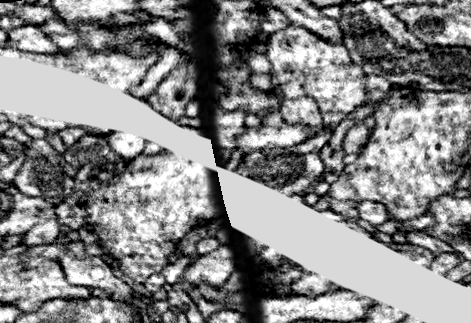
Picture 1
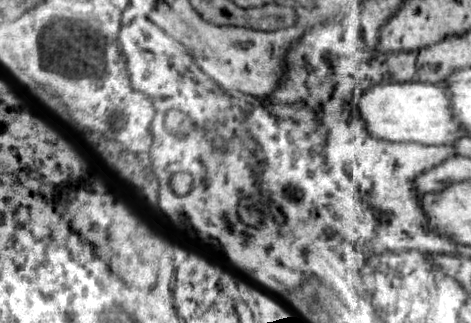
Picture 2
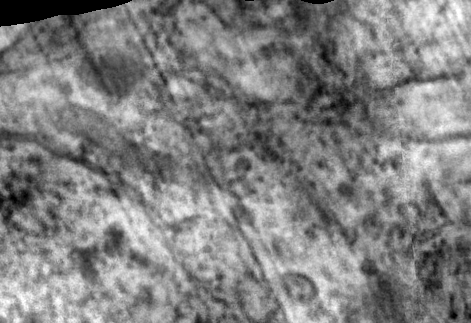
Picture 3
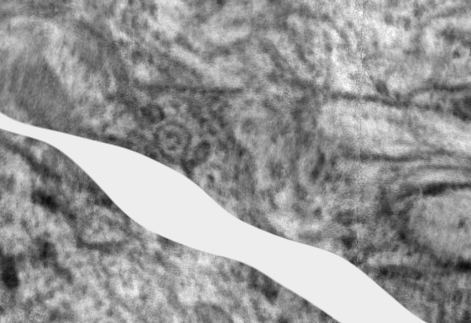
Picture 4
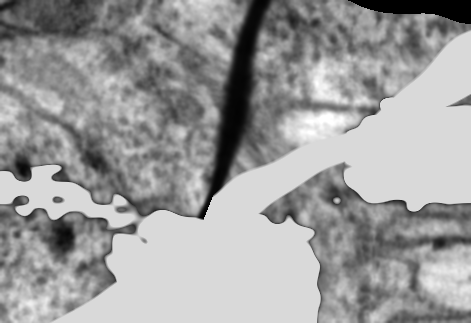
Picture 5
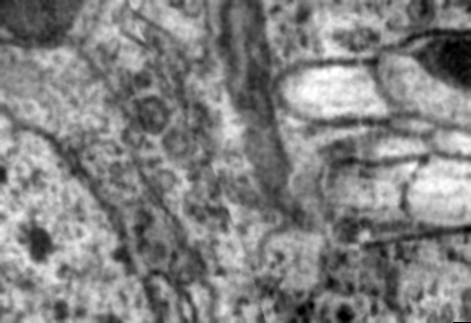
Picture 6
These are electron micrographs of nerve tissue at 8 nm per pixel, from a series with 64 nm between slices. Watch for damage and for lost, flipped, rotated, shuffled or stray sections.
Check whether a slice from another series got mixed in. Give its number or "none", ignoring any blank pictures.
1

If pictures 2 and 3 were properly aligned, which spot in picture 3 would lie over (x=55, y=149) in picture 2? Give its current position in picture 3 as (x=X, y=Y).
(x=79, y=215)

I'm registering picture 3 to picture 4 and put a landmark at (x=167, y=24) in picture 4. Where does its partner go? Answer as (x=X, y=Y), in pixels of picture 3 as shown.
(x=192, y=35)

